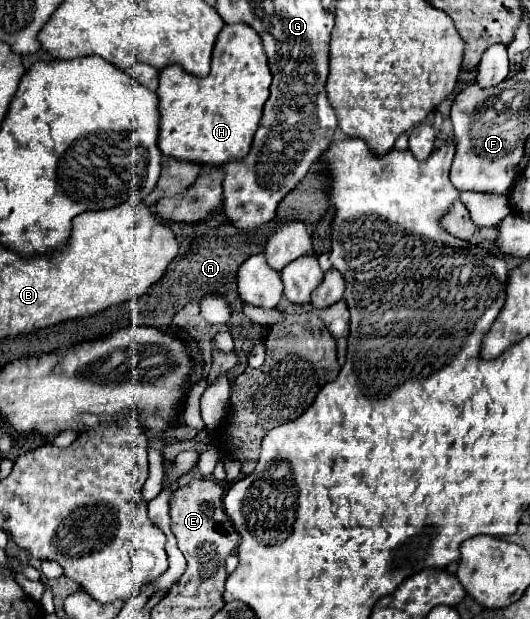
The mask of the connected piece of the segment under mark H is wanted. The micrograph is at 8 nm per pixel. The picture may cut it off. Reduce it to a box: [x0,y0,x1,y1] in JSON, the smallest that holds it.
[158,23,272,167]

